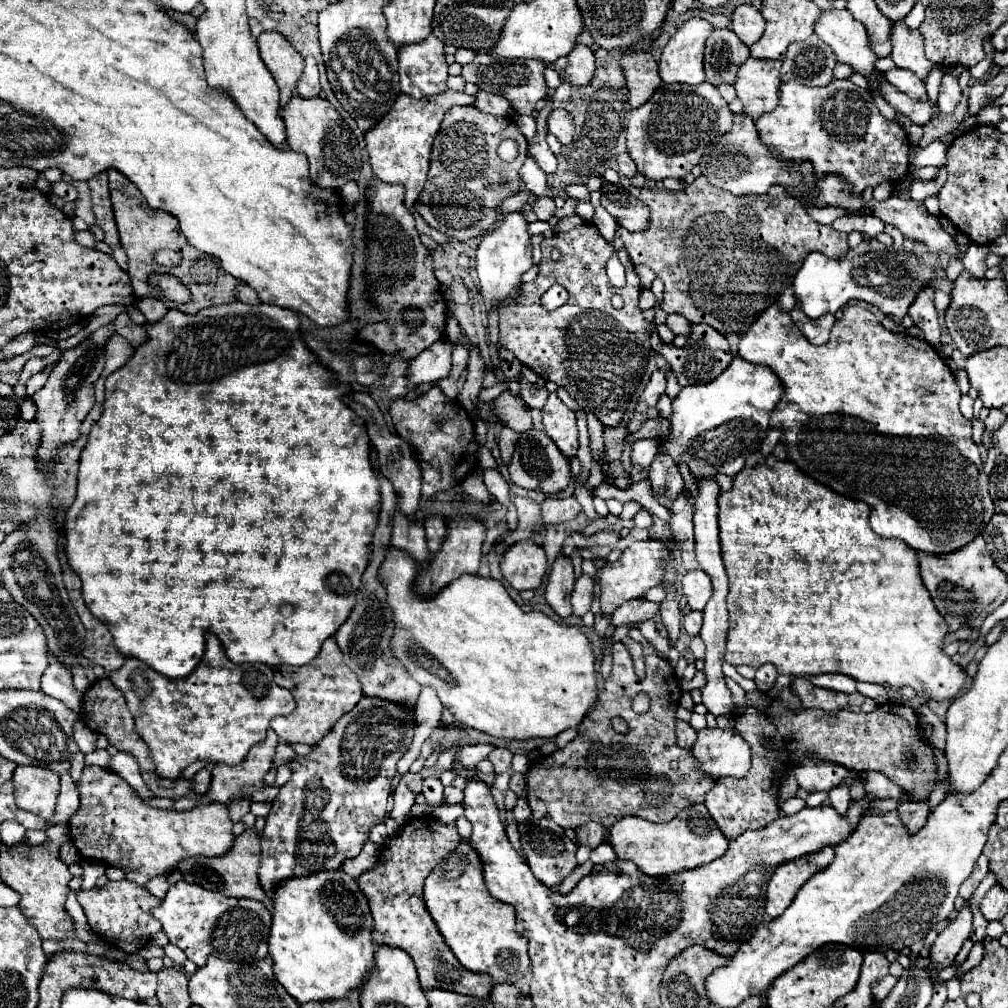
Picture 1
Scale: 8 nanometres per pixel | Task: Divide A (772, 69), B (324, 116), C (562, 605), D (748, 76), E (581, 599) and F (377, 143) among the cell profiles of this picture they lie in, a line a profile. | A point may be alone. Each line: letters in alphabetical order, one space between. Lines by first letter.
A D
B
C
E
F

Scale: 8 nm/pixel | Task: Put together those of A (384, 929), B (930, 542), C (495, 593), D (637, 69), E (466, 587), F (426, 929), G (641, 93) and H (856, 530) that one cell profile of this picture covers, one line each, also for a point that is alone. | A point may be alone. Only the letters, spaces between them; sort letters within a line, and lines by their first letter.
A F
B
C E
D G
H

